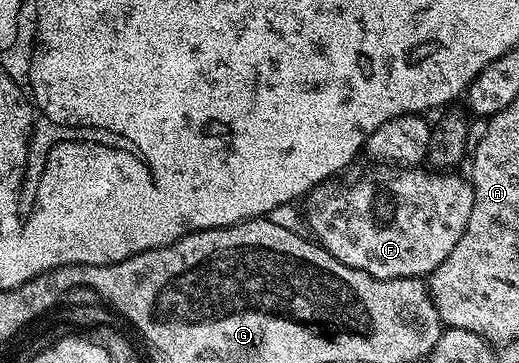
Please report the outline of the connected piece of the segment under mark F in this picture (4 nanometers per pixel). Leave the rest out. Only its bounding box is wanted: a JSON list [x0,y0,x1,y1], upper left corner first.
[306,166,474,278]

